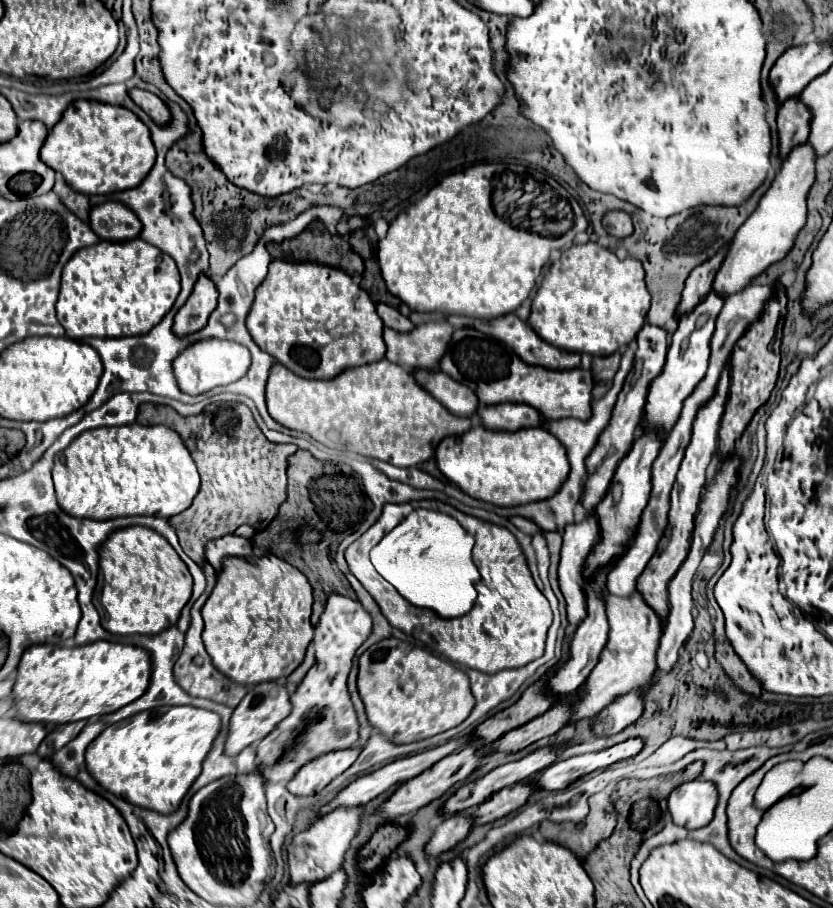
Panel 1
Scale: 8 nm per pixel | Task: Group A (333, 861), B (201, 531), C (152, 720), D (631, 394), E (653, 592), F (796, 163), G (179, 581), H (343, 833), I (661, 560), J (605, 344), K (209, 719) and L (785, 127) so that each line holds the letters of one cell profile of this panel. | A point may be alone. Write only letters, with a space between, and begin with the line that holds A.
A H
B
C K
D
E I
F
G
J
L

